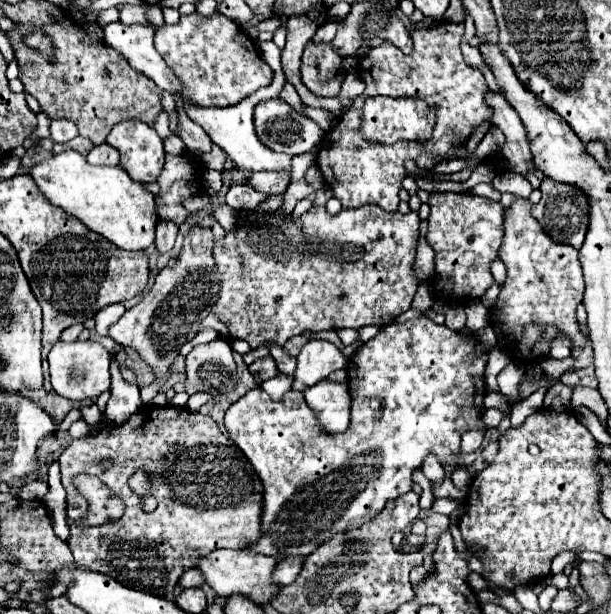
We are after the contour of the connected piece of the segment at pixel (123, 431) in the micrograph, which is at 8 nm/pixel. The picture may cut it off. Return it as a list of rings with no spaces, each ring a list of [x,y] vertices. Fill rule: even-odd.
[[[146,406],[120,426],[108,424],[94,438],[72,440],[72,444],[60,454],[58,464],[64,486],[70,484],[78,474],[92,474],[98,476],[116,494],[120,494],[126,502],[126,512],[120,520],[102,526],[82,526],[82,530],[72,530],[68,540],[74,562],[78,566],[108,574],[124,586],[166,596],[174,590],[180,576],[186,570],[194,568],[194,562],[198,558],[218,548],[248,548],[258,540],[262,524],[262,482],[258,474],[254,474],[254,468],[242,450],[238,450],[238,446],[234,446],[234,442],[230,442],[230,438],[220,432],[210,416],[192,414],[182,408]],[[172,444],[178,444],[180,450],[172,452]],[[102,458],[112,460],[108,472],[100,466]],[[138,468],[150,472],[152,492],[158,498],[158,508],[150,514],[142,510],[140,498],[128,486],[130,474]]]

